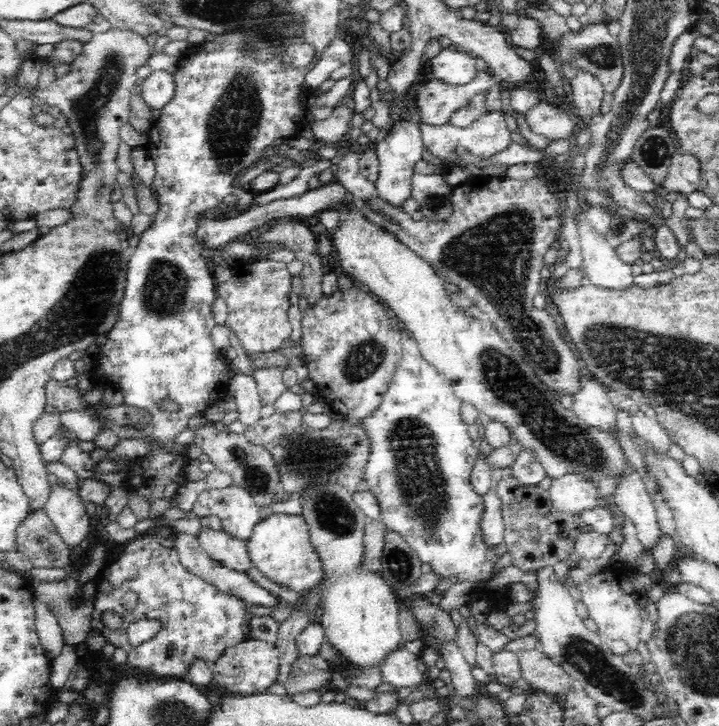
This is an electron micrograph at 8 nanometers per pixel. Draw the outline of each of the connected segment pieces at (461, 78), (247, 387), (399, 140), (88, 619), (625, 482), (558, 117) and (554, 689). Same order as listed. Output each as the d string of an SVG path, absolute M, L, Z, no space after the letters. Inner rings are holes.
M453 46L444 48L432 60L430 60L432 71L430 75L439 80L443 85L466 86L470 84L477 74L476 58L454 49Z
M253 372L232 375L228 396L236 403L238 420L244 425L244 428L260 420L263 405Z
M400 120L396 121L392 125L392 129L385 132L379 141L377 141L376 151L379 158L379 178L374 182L377 188L377 193L379 197L390 204L390 206L395 206L400 209L406 204L406 200L410 200L411 197L411 178L415 174L414 164L421 159L422 152L422 135L420 129L411 121Z
M69 576L63 580L50 582L32 579L32 586L36 597L58 617L64 635L64 644L68 643L76 650L84 645L86 635L91 629L95 596L85 600L84 604L77 602L81 589L78 581Z
M633 465L630 474L618 484L614 495L619 508L635 526L638 542L643 548L650 552L662 544L664 532L660 529L654 498L648 495L643 479Z
M541 100L528 110L525 120L532 132L546 136L548 140L570 140L573 142L576 131L576 122L572 114L566 112L563 106L557 106Z
M540 649L520 650L516 652L521 666L521 677L535 691L544 691L551 695L564 695L577 684L571 676Z

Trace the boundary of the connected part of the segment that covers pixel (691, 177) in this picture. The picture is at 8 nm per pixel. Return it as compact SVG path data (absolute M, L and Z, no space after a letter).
M679 148L673 154L669 174L663 186L667 191L689 195L702 182L700 161L696 155Z

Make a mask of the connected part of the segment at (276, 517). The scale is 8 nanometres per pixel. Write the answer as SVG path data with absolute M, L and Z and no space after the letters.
M273 513L254 527L246 544L255 569L274 582L300 594L310 592L319 584L322 576L321 560L311 543L309 527L301 515Z

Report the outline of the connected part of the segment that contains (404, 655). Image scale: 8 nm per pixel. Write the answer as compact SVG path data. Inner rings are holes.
M404 641L390 650L382 662L379 664L383 676L383 682L401 689L408 687L417 688L420 684L425 683L426 678L418 670L417 661L420 656L408 652Z

